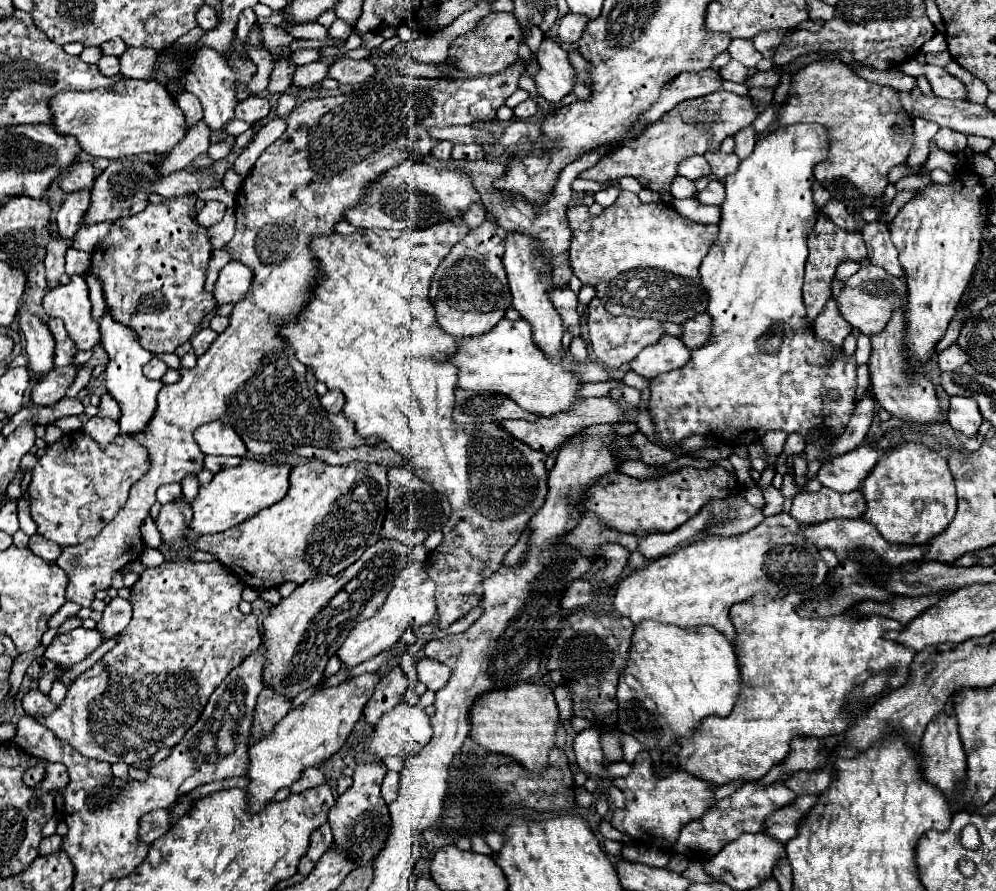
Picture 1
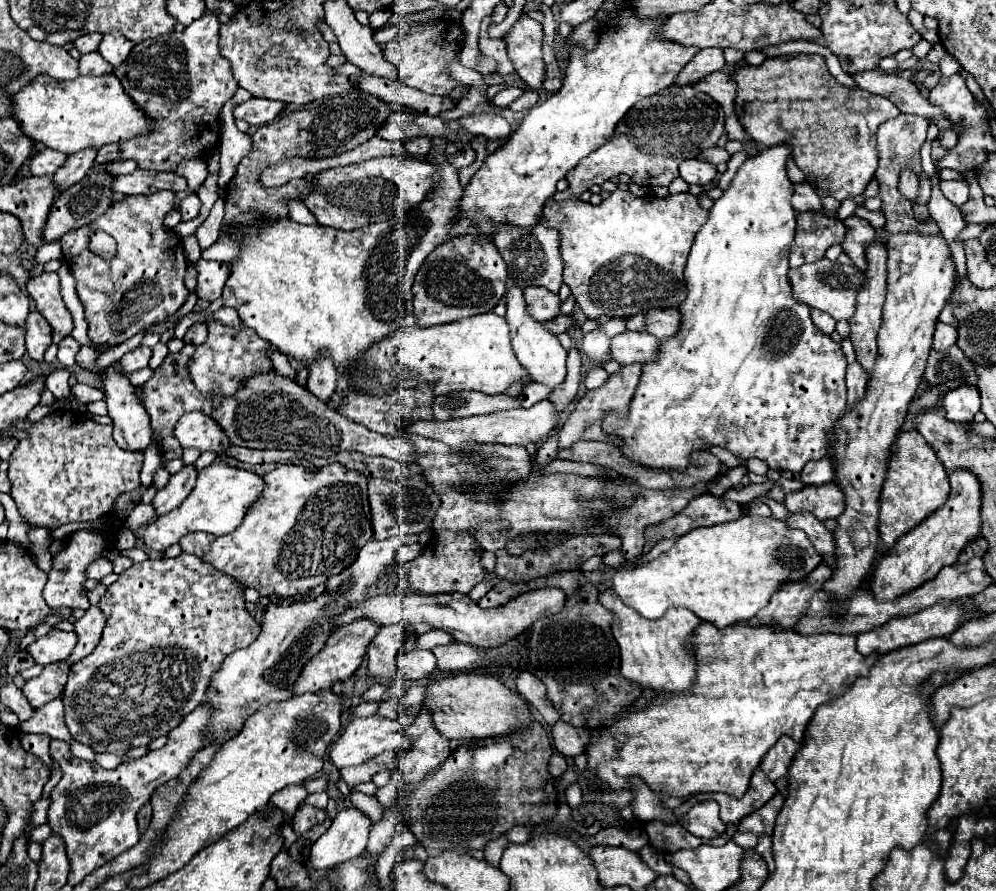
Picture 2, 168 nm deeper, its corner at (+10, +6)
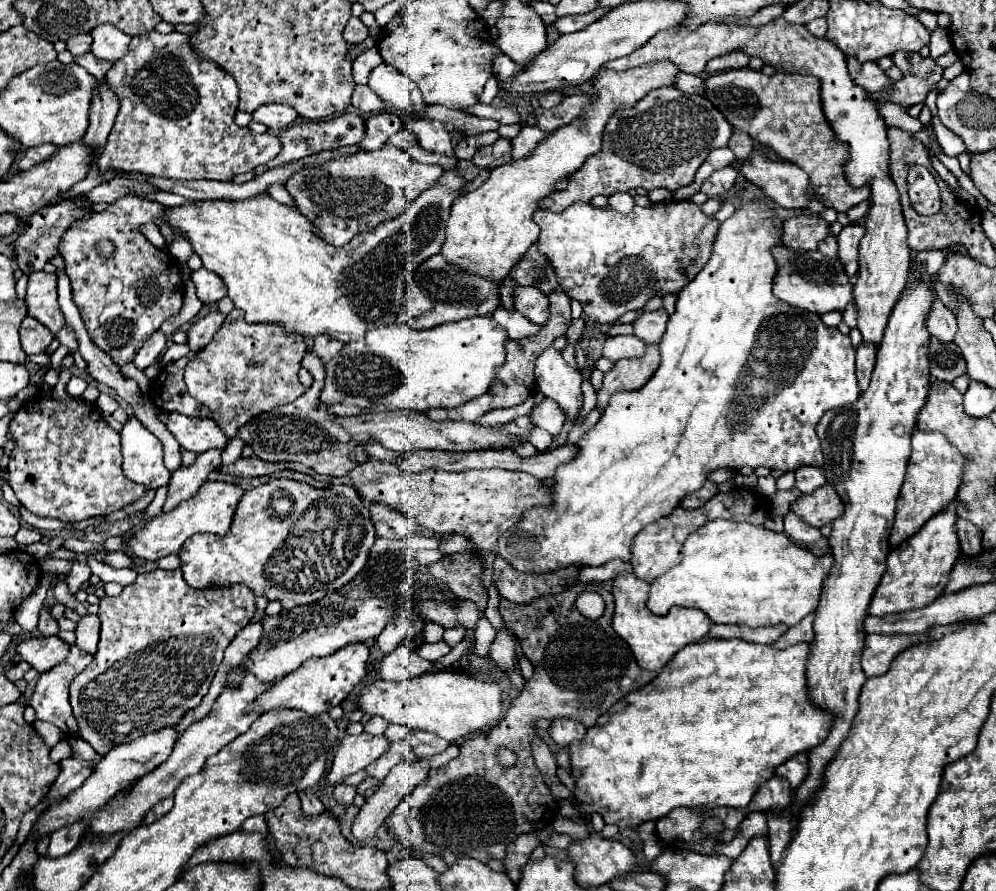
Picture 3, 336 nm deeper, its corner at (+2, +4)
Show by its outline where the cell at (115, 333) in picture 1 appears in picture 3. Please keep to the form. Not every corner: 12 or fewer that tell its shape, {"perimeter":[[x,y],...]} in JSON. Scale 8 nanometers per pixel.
{"perimeter":[[130,416],[120,432],[124,474],[166,486],[162,442]]}

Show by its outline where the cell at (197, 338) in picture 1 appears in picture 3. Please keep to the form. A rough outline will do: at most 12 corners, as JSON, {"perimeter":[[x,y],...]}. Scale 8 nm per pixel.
{"perimeter":[[220,312],[188,326],[188,344],[202,350],[220,330],[226,316]]}

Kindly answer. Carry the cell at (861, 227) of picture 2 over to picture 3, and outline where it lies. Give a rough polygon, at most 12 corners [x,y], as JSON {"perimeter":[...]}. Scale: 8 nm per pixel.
{"perimeter":[[844,226],[838,234],[840,260],[846,272],[858,272],[858,244],[864,228]]}

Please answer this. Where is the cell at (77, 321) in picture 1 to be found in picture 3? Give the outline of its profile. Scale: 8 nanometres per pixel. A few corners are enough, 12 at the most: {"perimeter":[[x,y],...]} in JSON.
{"perimeter":[[32,272],[28,280],[28,314],[56,334],[64,326],[58,306],[56,274]]}

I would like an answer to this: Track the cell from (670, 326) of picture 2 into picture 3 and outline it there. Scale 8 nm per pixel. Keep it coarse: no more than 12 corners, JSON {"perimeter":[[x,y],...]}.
{"perimeter":[[664,308],[644,312],[632,322],[634,334],[656,344],[670,316]]}

